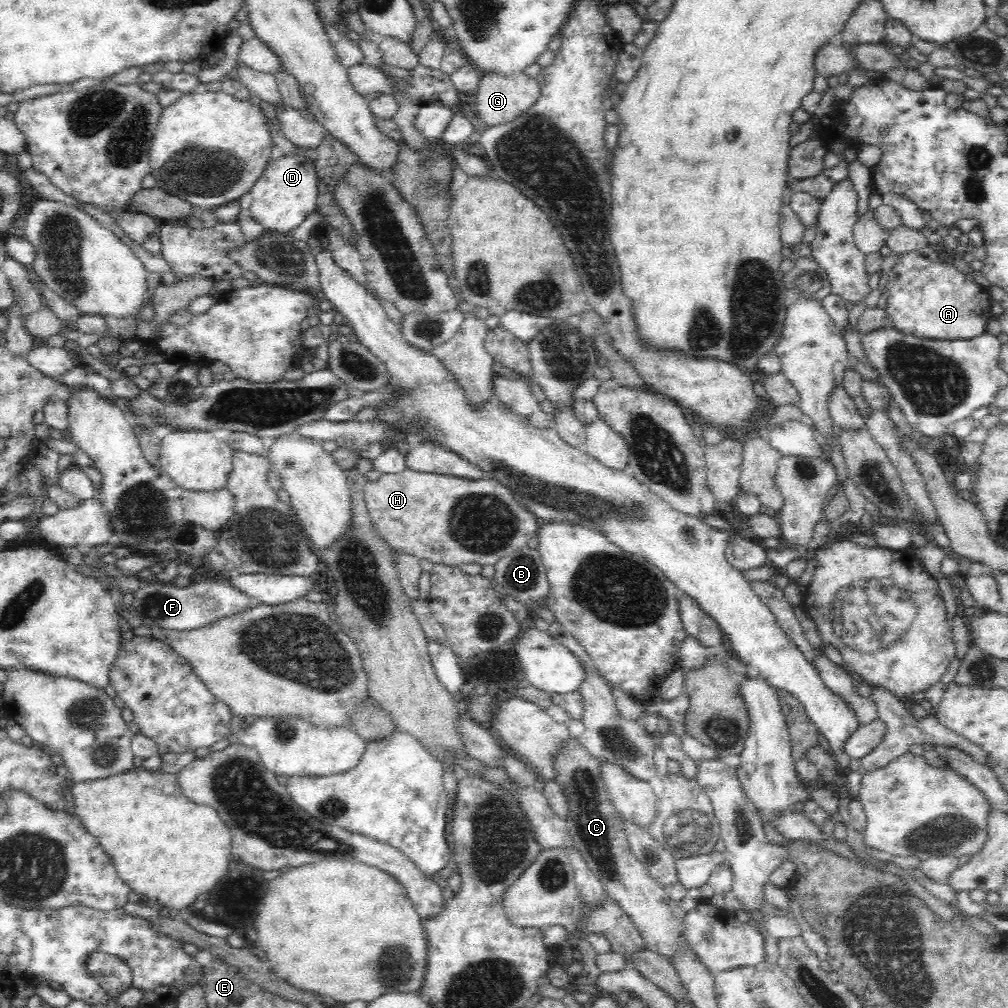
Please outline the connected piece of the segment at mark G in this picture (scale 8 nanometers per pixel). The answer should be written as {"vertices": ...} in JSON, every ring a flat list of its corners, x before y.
{"vertices":[[484,73,478,88,474,92,473,101,470,105,476,113,476,118,479,120,480,126,477,129,482,130,483,128,512,122,514,118,518,118,533,104,536,104,540,93,539,82,525,73,507,77,498,73]]}

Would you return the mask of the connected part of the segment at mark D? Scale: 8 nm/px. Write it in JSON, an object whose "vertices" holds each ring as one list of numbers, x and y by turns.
{"vertices":[[282,154,265,168,252,186,249,192,249,215,262,224,266,233,294,230,317,208,318,180,314,159]]}

